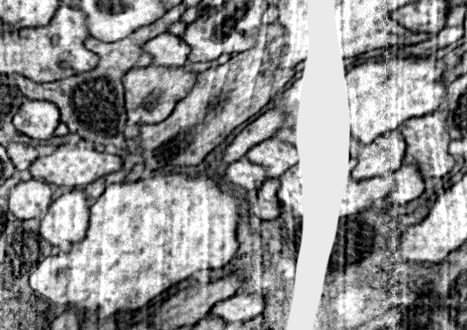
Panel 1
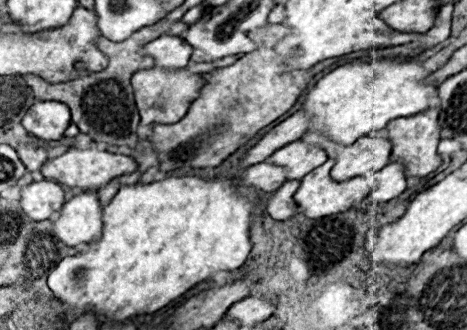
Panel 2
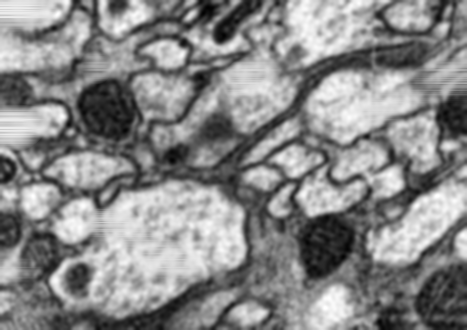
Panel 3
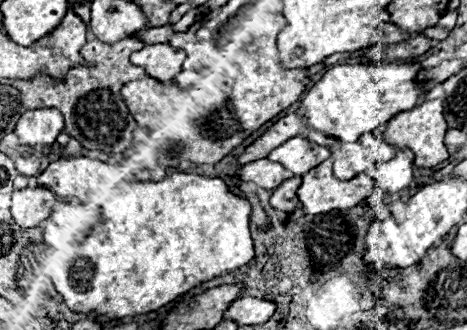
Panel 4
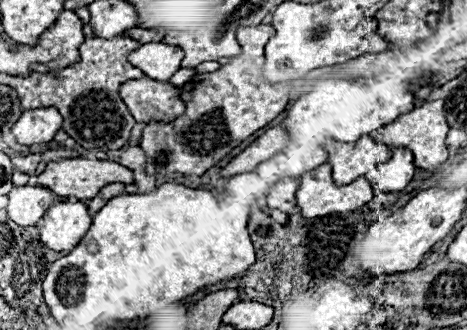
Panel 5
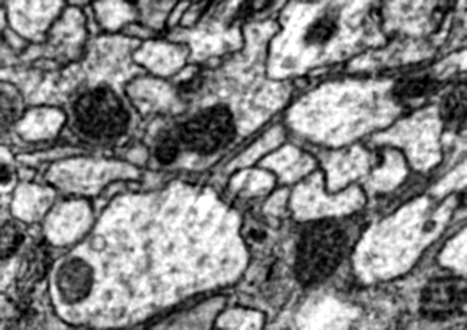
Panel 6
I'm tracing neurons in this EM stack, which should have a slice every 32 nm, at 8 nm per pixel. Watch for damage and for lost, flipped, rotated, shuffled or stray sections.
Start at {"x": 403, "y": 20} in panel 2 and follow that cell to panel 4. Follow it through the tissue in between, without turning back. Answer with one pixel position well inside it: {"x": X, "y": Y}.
{"x": 424, "y": 4}

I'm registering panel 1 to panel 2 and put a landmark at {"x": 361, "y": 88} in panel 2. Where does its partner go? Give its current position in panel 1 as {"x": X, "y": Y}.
{"x": 375, "y": 88}

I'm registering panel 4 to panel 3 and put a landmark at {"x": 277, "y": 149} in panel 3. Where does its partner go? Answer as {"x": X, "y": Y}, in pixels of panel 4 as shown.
{"x": 282, "y": 143}

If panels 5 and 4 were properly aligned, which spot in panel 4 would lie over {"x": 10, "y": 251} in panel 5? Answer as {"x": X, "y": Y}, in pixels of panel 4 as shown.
{"x": 11, "y": 253}

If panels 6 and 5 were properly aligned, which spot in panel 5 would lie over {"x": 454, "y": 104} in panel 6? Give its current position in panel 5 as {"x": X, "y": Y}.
{"x": 460, "y": 100}

